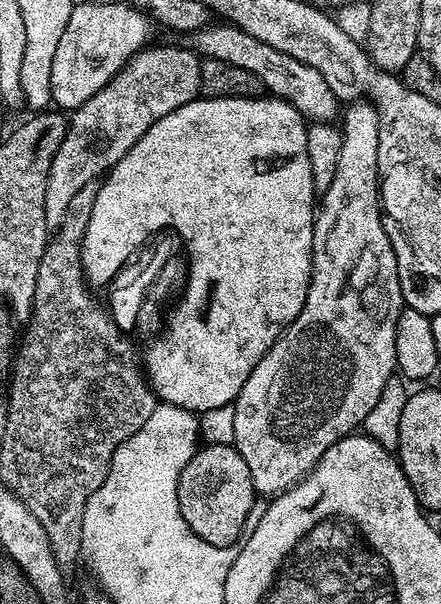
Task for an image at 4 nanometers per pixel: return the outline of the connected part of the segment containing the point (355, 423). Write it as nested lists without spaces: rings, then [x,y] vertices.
[[[363,98],[351,101],[343,109],[343,120],[344,124],[342,123],[340,128],[342,150],[338,153],[338,170],[334,170],[334,182],[330,182],[328,189],[319,197],[318,207],[312,222],[312,277],[308,283],[306,302],[302,306],[298,318],[294,318],[294,322],[290,322],[290,326],[274,342],[274,346],[270,346],[270,350],[264,355],[262,362],[258,362],[258,366],[254,366],[250,378],[246,378],[246,386],[242,386],[242,390],[236,395],[232,409],[234,422],[233,445],[238,450],[238,454],[242,454],[246,467],[250,470],[254,490],[261,497],[275,498],[281,492],[295,486],[297,482],[304,479],[311,472],[313,466],[322,458],[322,454],[326,454],[326,450],[330,450],[330,446],[334,446],[334,442],[353,435],[363,425],[366,414],[370,414],[370,410],[374,410],[378,398],[382,396],[382,390],[386,386],[386,382],[393,379],[394,373],[397,371],[394,334],[398,326],[400,310],[405,307],[405,302],[398,282],[396,255],[392,249],[388,231],[384,228],[384,216],[382,215],[380,202],[380,178],[382,175],[380,123],[378,122],[376,107],[373,106],[370,100]]]

